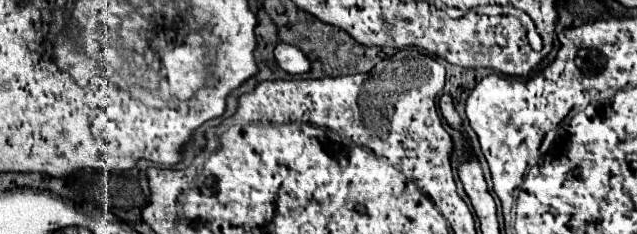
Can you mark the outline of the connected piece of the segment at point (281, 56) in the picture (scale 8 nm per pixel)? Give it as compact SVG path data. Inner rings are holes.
M279 43L275 47L275 59L277 59L279 67L291 75L307 73L311 69L311 61L307 59L307 55L303 55L301 49L287 45L287 43Z

